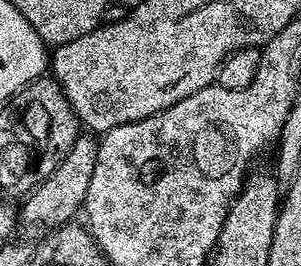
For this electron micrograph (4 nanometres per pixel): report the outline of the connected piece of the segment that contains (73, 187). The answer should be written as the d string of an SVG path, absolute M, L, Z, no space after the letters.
M80 134L73 142L69 154L61 158L51 173L40 179L33 191L26 197L27 202L19 210L19 220L27 226L43 226L54 230L70 223L79 214L89 194L89 182L93 179L93 166L97 166L99 140L91 134Z

